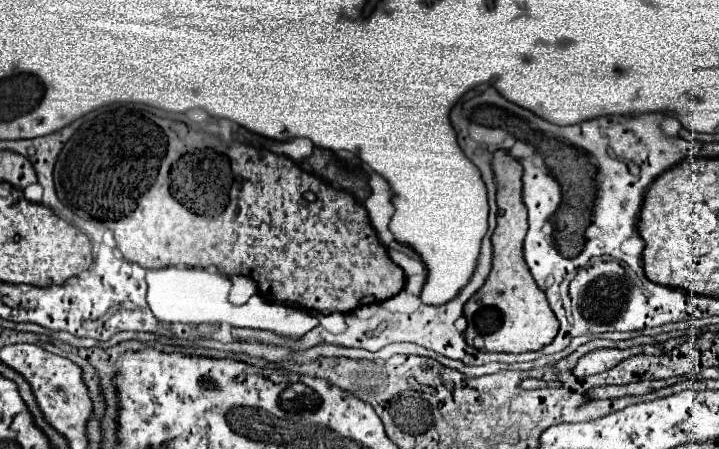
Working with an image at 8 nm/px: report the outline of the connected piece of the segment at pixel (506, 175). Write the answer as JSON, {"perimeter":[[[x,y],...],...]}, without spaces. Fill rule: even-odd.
{"perimeter":[[[498,150],[492,154],[492,170],[496,178],[496,200],[498,200],[498,226],[492,234],[492,270],[484,282],[484,286],[466,302],[464,306],[464,316],[468,320],[468,330],[464,332],[468,344],[472,344],[474,336],[480,334],[482,338],[496,334],[502,330],[504,324],[504,312],[510,318],[516,318],[516,312],[520,312],[520,350],[500,350],[498,344],[484,344],[482,350],[486,352],[530,352],[530,350],[540,350],[546,344],[554,340],[558,334],[558,322],[556,316],[552,314],[548,300],[544,298],[544,292],[536,286],[532,280],[532,274],[528,274],[528,266],[522,258],[522,242],[528,230],[526,224],[526,206],[522,202],[522,170],[520,162],[510,158],[506,152]]]}

